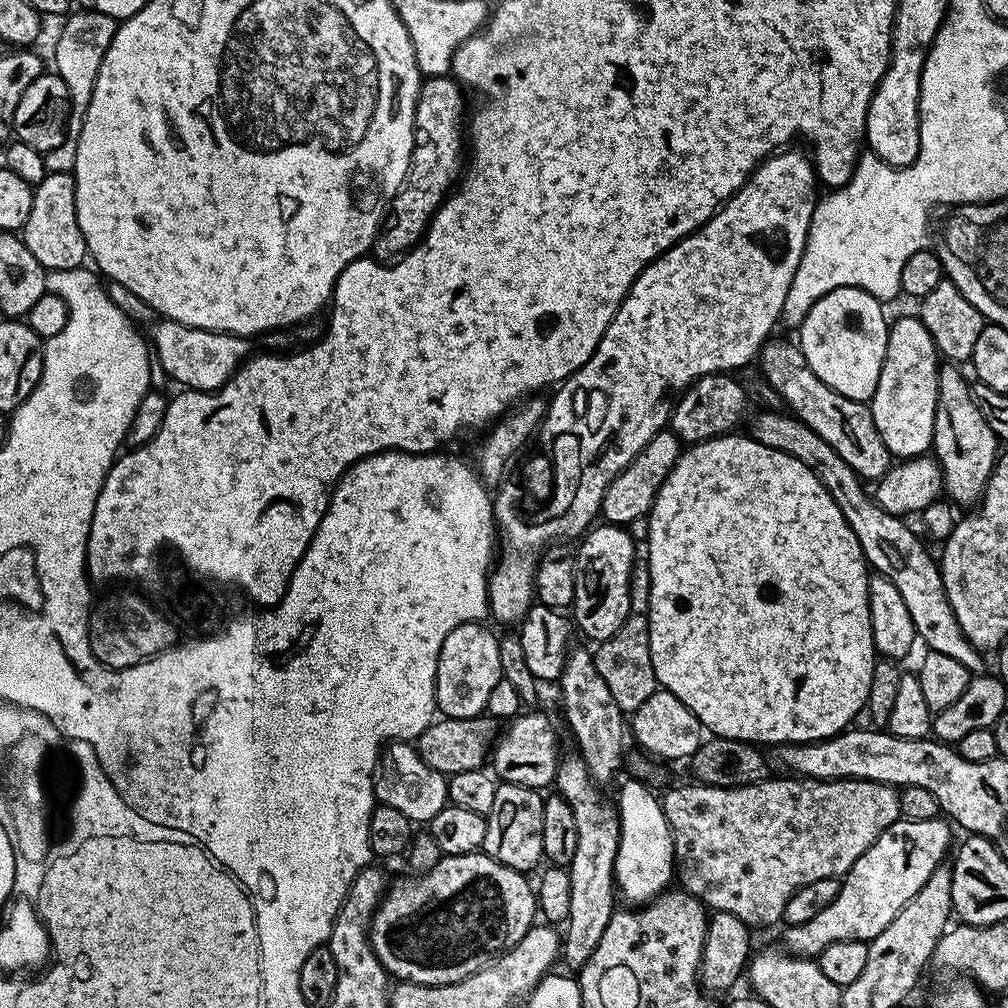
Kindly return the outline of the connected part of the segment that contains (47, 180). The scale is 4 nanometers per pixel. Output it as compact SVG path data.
M49 172L34 185L30 202L30 218L22 230L24 245L38 258L45 270L57 272L81 267L88 256L82 226L78 226L76 209L76 177L72 172Z

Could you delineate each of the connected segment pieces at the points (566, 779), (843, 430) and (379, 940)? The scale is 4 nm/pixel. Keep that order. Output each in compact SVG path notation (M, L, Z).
M572 754L572 756L565 755L561 759L560 764L556 767L556 778L554 781L554 788L558 795L563 798L564 801L570 806L570 810L574 810L574 822L578 826L578 850L574 854L571 864L567 865L568 873L570 874L570 914L568 915L566 921L566 929L568 928L568 936L566 932L566 939L562 944L562 964L568 968L573 968L573 970L579 970L584 967L584 963L590 958L590 954L594 954L594 946L598 946L598 938L602 938L602 933L606 930L606 922L610 922L612 913L614 911L614 905L612 905L612 896L614 900L614 877L616 874L616 855L618 854L618 842L620 841L620 817L618 815L617 809L612 808L610 805L604 801L604 796L602 793L601 785L597 784L595 780L592 779L590 773L588 773L587 766L584 765L584 761L580 759L579 755Z
M776 339L765 340L764 347L758 353L758 365L770 386L781 395L787 411L810 426L810 430L814 430L822 442L830 442L830 446L838 450L842 461L852 467L862 481L882 480L893 466L894 457L882 442L878 426L874 426L871 407L865 401L846 398L826 386L826 382L822 382L822 378L810 370L799 343Z
M480 850L467 852L461 856L441 855L440 861L434 866L434 870L408 874L405 880L393 879L391 881L390 887L385 891L379 906L376 908L376 913L372 915L370 939L374 954L382 962L382 966L387 970L389 977L395 978L397 981L409 984L453 984L458 982L485 967L497 954L515 946L528 933L529 928L533 927L535 920L532 919L537 919L538 909L533 885L530 880L528 884L528 880L529 877L525 873L515 872L510 870L510 866L502 866L498 862L494 862L494 858L485 856Z

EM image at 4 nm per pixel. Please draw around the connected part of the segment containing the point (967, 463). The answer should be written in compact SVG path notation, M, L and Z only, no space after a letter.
M948 362L939 369L932 448L943 472L943 491L960 504L975 505L983 496L986 482L996 464L998 441L994 430L990 430L986 418L982 418L978 406L972 400L969 381L964 381L963 374L956 368L959 367L955 363Z

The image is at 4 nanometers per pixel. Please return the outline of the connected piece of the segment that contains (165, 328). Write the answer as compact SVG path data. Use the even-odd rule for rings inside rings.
M161 319L151 332L150 344L154 349L155 359L156 356L160 359L165 374L193 392L214 392L221 388L250 355L249 341L243 336L235 336L229 332L191 328L165 319Z

